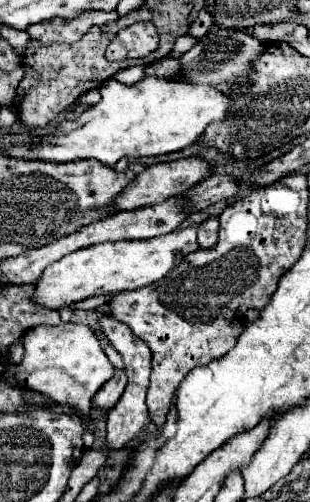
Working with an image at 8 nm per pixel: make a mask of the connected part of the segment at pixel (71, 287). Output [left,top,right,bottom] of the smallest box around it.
[34,227,198,309]

